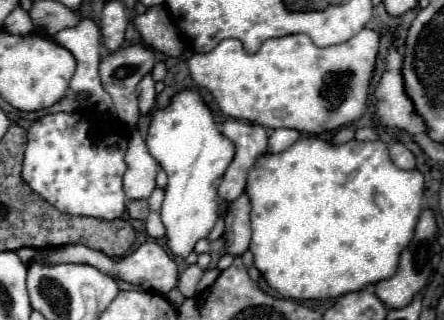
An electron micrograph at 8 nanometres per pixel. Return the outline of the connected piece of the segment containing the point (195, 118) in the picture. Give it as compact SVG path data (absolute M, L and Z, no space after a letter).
M197 89L177 91L169 105L151 113L147 149L169 177L161 221L167 229L167 245L175 257L187 257L195 243L209 235L219 219L217 187L235 157L235 145L223 137L213 121L213 113Z

